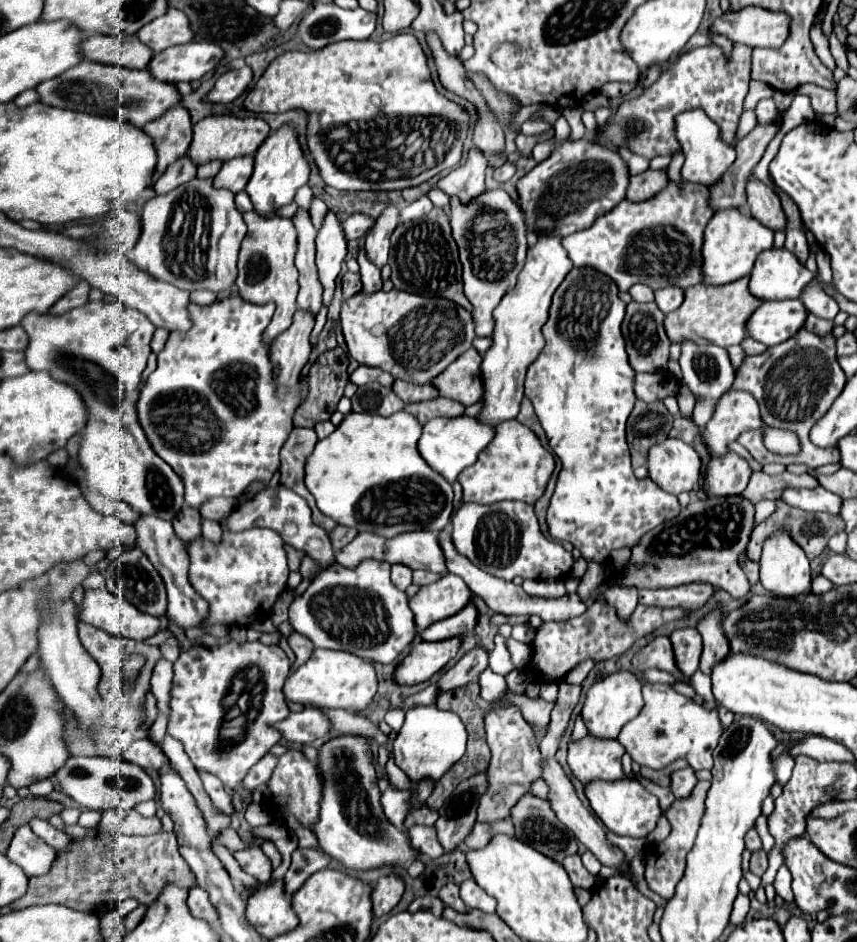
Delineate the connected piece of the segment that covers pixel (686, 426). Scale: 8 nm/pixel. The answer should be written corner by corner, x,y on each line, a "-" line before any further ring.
677,415
675,421
673,421
673,429
671,429
669,437
681,439
681,441
685,441
685,443
691,443
695,435
697,435
697,427
695,427
689,419
683,419
681,415

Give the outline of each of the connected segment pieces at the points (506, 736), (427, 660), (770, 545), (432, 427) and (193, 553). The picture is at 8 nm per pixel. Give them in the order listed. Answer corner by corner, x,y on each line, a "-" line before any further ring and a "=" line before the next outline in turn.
515,706
487,713
485,731
487,731
487,745
491,747
493,757
489,763
491,785
489,791
481,797
479,821
493,823
509,817
511,807
519,801
523,793
529,791
529,785
541,777
541,753
531,725
524,720
521,711
=
461,637
417,643
411,649
411,653
395,667
393,683
395,685
419,685
431,679
457,655
459,643
461,643
=
787,529
769,535
761,551
761,583
773,595
811,591
811,567
805,551
793,543
=
455,417
455,419
431,419
421,433
417,443
419,455
429,467
443,475
449,483
455,483
457,475
477,461
479,451
493,439
493,427
477,423
475,417
=
247,529
241,533
223,531
221,545
213,545
211,541
197,537
187,543
189,549
189,581
191,585
209,601
211,611
203,625
209,623
229,623
229,625
249,625
257,617
267,617
277,597
287,589
287,557
283,549
283,539
271,529

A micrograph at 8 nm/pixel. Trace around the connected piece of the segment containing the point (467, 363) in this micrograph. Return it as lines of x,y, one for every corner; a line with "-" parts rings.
473,347
465,351
457,363
451,363
441,375
437,375
437,379
433,379
439,395
445,395
465,407
477,403
483,393
479,363
481,355

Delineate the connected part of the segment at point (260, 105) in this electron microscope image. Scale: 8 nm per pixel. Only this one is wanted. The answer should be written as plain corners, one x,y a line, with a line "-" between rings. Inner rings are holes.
397,33
391,39
385,41
341,41
333,43
329,47
323,47
319,51
287,51
271,61
263,77
257,81
253,91
245,99
245,107
255,113
285,113
289,109
305,109
309,111
309,127
307,127
307,145
309,151
319,167
321,179
335,189
349,189
349,191
379,191
379,189
407,189
421,185
429,179
433,179
439,173
449,173
461,165
463,151
465,151
465,139
467,139
467,129
471,127
471,115
461,103
455,103
441,95
431,79
431,71
427,65
427,57
419,45
419,39
413,33

